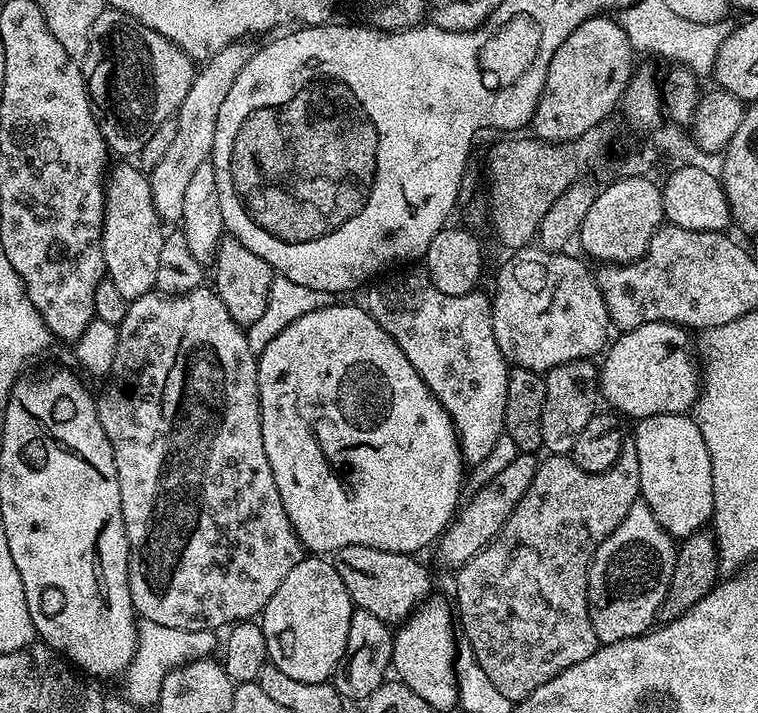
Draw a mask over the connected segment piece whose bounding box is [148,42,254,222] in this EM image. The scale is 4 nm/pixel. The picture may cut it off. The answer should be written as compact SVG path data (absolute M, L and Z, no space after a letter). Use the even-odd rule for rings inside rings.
M237 42L218 50L208 61L199 65L194 82L182 98L182 106L177 110L175 119L177 130L162 160L154 166L148 176L150 190L154 198L154 210L160 215L161 221L179 222L182 218L182 205L186 189L198 166L206 162L212 155L214 146L214 130L218 126L218 114L222 110L222 101L230 94L230 86L234 86L234 78L242 74L242 66L250 62L253 45L248 42Z

